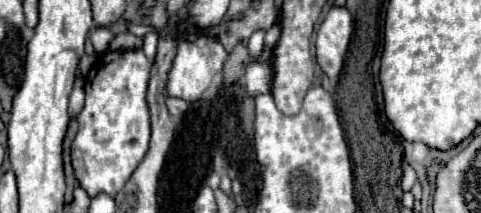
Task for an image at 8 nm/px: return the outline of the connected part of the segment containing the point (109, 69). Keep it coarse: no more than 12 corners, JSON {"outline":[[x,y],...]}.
{"outline":[[142,49],[86,75],[72,167],[114,195],[150,145]]}

